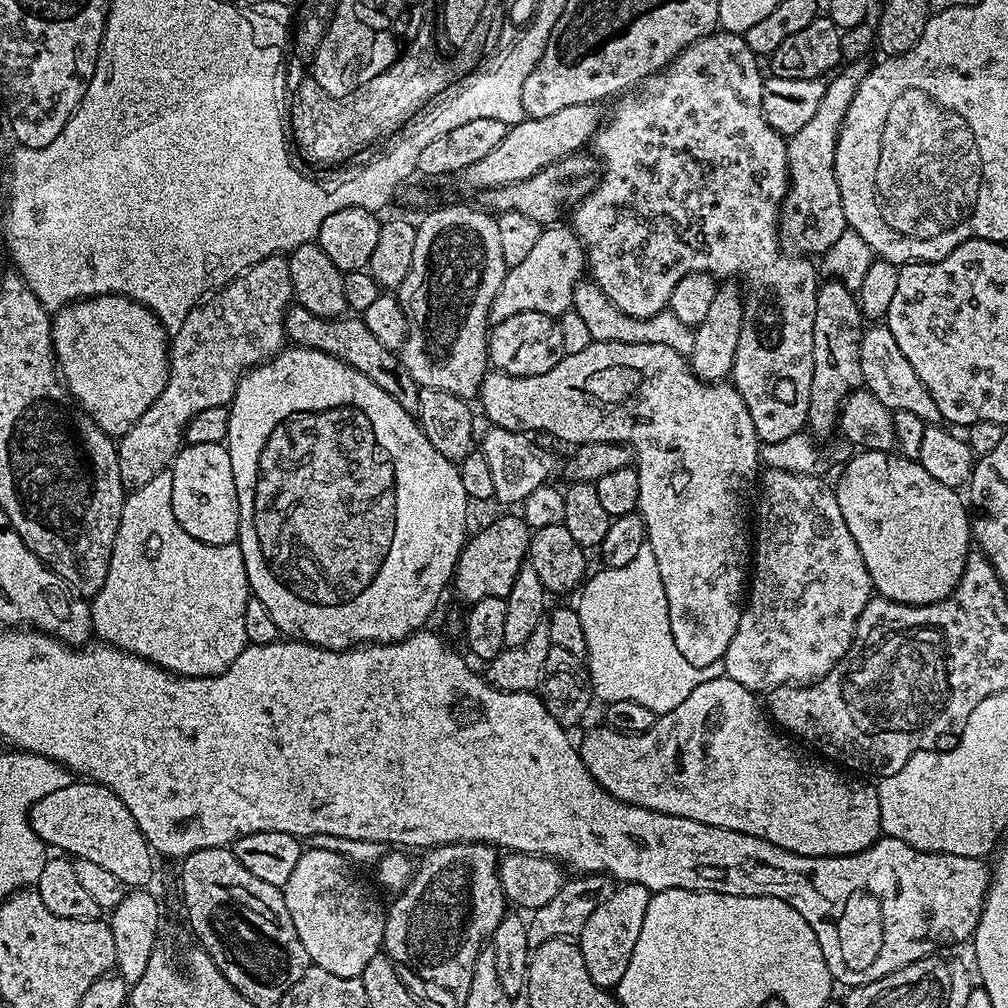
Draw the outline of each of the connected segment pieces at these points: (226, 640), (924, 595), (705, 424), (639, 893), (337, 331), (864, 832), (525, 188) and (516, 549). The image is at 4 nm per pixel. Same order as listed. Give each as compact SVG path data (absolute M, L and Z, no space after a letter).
M167 471L125 495L106 582L90 600L92 631L103 643L141 656L177 676L216 676L226 671L230 662L249 645L246 626L242 626L250 595L246 562L239 543L210 546L198 542L198 538L190 538L178 526L178 518L174 518L173 490L172 474Z
M860 450L855 454L857 456L845 466L840 481L834 484L834 491L838 510L842 510L850 534L854 534L858 550L862 550L862 562L866 562L873 589L883 599L899 604L933 604L946 598L958 586L968 564L970 512L965 497L957 489L942 486L938 478L926 474L917 459L907 460L895 451Z
M592 340L584 350L565 355L554 366L554 370L546 370L546 374L533 376L507 376L505 372L489 371L485 376L478 404L484 407L488 415L488 424L498 428L509 428L515 432L533 434L536 431L550 431L560 442L579 446L594 442L614 442L627 444L632 449L634 467L640 483L639 513L644 517L644 531L646 533L646 548L652 551L651 563L662 574L662 586L666 590L666 606L670 614L670 630L674 638L674 646L686 662L708 670L711 664L719 665L726 654L726 646L730 646L730 638L734 638L734 630L738 630L738 622L742 605L746 600L746 581L750 576L750 557L754 548L750 543L750 512L744 507L748 504L748 491L752 483L757 483L758 473L761 471L760 445L762 443L754 430L754 418L750 418L750 410L746 410L746 402L742 402L742 394L738 394L736 385L731 382L709 382L699 380L692 372L692 365L686 359L685 353L670 350L668 346L657 344L631 344L630 342L602 342Z
M621 883L612 891L610 898L586 918L586 926L581 930L578 943L580 953L586 962L586 971L600 988L614 990L630 966L630 954L638 943L638 934L642 930L642 918L646 918L646 906L650 906L652 893L641 884Z
M292 306L284 316L284 335L295 347L313 348L354 366L358 374L366 374L370 382L376 383L381 390L386 390L386 394L390 394L390 398L394 398L398 406L413 414L418 410L420 385L414 382L414 378L410 378L410 370L402 366L399 355L386 350L386 346L378 342L378 337L367 328L366 322L359 315L345 314L339 319L332 319L319 317L299 306Z
M717 674L716 677L705 678L702 686L694 686L694 690L686 698L680 699L674 710L662 712L657 715L654 726L637 736L622 734L607 726L599 726L593 732L584 736L584 741L579 741L580 757L590 770L590 774L600 783L610 795L627 804L639 808L649 808L667 816L681 816L690 818L694 822L702 822L706 826L722 826L726 830L738 830L742 834L754 834L754 838L762 838L766 842L774 842L774 846L782 846L782 850L790 850L799 856L849 856L866 850L874 841L879 840L880 830L880 794L875 787L867 788L860 784L855 788L848 780L839 776L841 773L835 767L829 766L823 759L811 760L800 752L795 752L786 741L785 737L774 727L773 721L766 715L765 709L758 701L757 693L750 691L746 686L734 682L730 677Z
M581 150L546 166L546 170L540 170L538 174L534 174L534 178L526 178L522 182L510 186L487 189L483 193L482 204L485 209L491 210L493 213L526 214L526 218L534 218L541 226L548 226L555 221L552 219L556 216L556 208L562 207L563 204L575 206L581 200L586 199L599 184L601 175L601 161L595 155Z
M519 515L500 516L492 520L488 528L481 532L473 531L470 539L460 551L454 573L454 588L465 600L465 605L471 606L480 601L483 596L508 597L510 586L514 586L514 578L524 567L528 558L528 547L532 541L533 529Z

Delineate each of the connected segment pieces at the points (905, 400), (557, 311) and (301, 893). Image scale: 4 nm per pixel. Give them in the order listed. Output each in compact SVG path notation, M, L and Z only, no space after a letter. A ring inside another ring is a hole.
M876 322L865 327L860 334L860 357L862 358L863 387L882 402L882 406L898 410L910 410L910 414L922 418L925 425L936 426L942 417L934 398L930 398L930 390L922 386L922 378L914 374L914 366L906 362L898 342L894 342L894 334L890 334L887 323ZM872 327L872 328L868 328Z
M545 227L527 258L505 271L500 292L490 306L489 325L506 322L519 312L541 312L559 318L571 309L574 290L583 277L580 275L586 272L586 253L571 227L556 227Z
M332 848L301 851L298 866L294 866L282 891L286 910L294 918L294 930L298 930L298 938L315 967L330 970L338 978L354 978L366 970L370 958L381 955L385 909L368 893L342 853Z

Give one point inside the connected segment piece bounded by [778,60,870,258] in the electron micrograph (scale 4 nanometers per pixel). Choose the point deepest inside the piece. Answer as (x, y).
(811, 217)

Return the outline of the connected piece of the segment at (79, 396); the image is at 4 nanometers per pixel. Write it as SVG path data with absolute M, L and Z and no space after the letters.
M125 296L75 300L55 313L52 321L52 350L64 387L84 413L113 438L124 436L162 394L169 347L166 329L155 314Z

